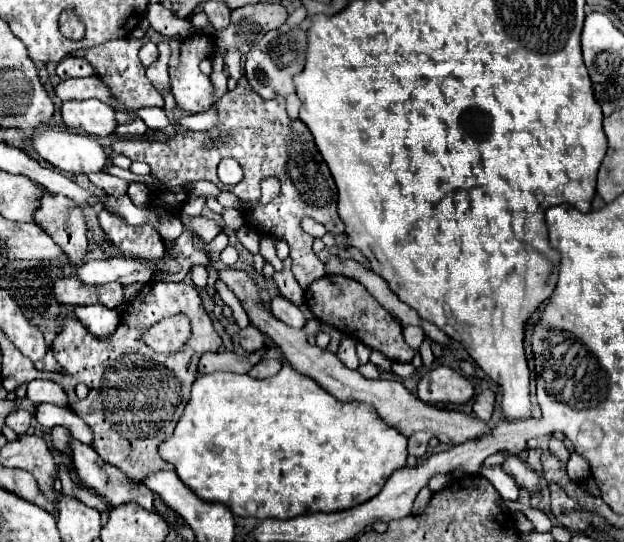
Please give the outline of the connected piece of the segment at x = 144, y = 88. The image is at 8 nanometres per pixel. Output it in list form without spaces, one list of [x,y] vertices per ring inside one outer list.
[[[129,37],[129,39],[113,39],[107,41],[103,45],[91,47],[91,49],[79,49],[75,53],[71,53],[73,57],[83,57],[87,59],[93,69],[95,75],[109,87],[109,91],[115,95],[115,101],[119,105],[123,105],[125,109],[115,109],[115,119],[117,123],[131,123],[133,119],[137,119],[137,111],[143,107],[163,107],[163,97],[155,91],[155,87],[147,81],[145,77],[145,67],[139,61],[139,49],[141,45],[147,41],[147,37]]]

